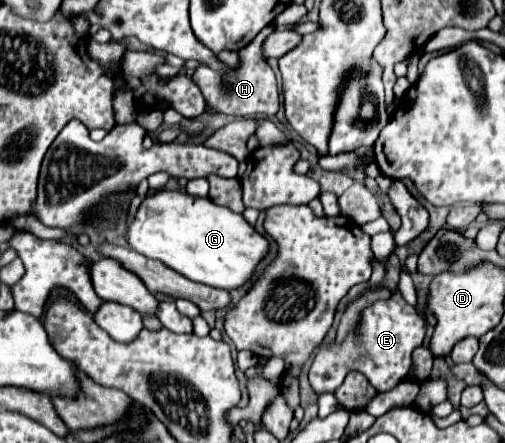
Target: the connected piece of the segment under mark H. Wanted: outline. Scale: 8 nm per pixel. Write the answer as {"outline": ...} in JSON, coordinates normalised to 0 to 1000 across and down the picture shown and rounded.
{"outline":[[[527,59],[487,108],[479,108],[471,117],[475,126],[475,144],[471,153],[463,153],[455,167],[436,167],[432,158],[420,158],[412,149],[396,149],[384,167],[384,185],[392,190],[392,199],[400,203],[408,235],[428,244],[432,253],[444,257],[459,257],[459,262],[539,262],[547,257],[554,244],[552,196],[549,192],[547,172],[539,163],[539,153],[519,135],[515,122],[515,104],[527,90],[527,77],[535,77],[543,68],[543,59]]]}

